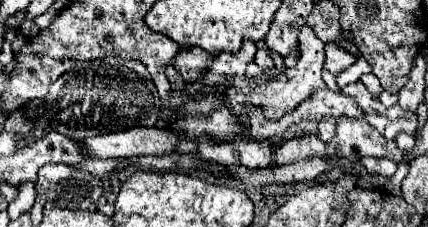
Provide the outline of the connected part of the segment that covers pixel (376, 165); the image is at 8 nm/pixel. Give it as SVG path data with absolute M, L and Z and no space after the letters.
M365 158L359 160L361 166L367 170L367 174L371 176L393 176L397 170L397 164L393 164L391 160L377 160L377 158Z

